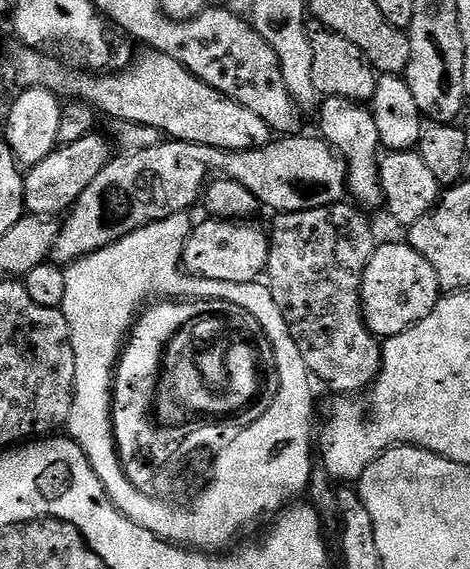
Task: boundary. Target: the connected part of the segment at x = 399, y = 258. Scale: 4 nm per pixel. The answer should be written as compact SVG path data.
M407 242L381 243L364 271L360 291L360 309L368 329L377 338L387 338L402 334L406 330L410 330L410 326L422 322L422 318L426 318L432 313L434 306L440 301L441 295L442 289L438 282L438 274L434 274L434 266L430 266L430 262L426 262L426 258L422 258L422 254L418 254L418 250L414 250L412 245Z

